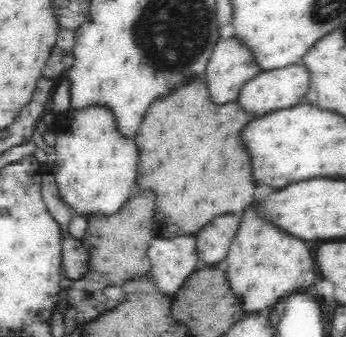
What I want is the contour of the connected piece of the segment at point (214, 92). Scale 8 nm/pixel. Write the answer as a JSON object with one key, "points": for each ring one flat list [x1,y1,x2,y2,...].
{"points":[[234,37,220,41,202,79,212,106,223,107,235,102,244,84,254,79,258,72,249,51]]}

